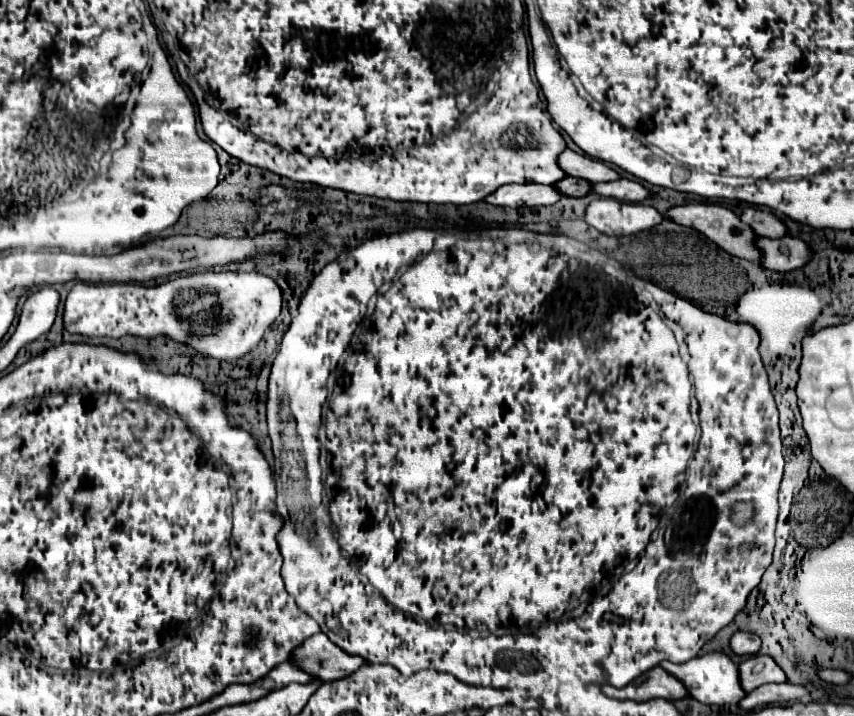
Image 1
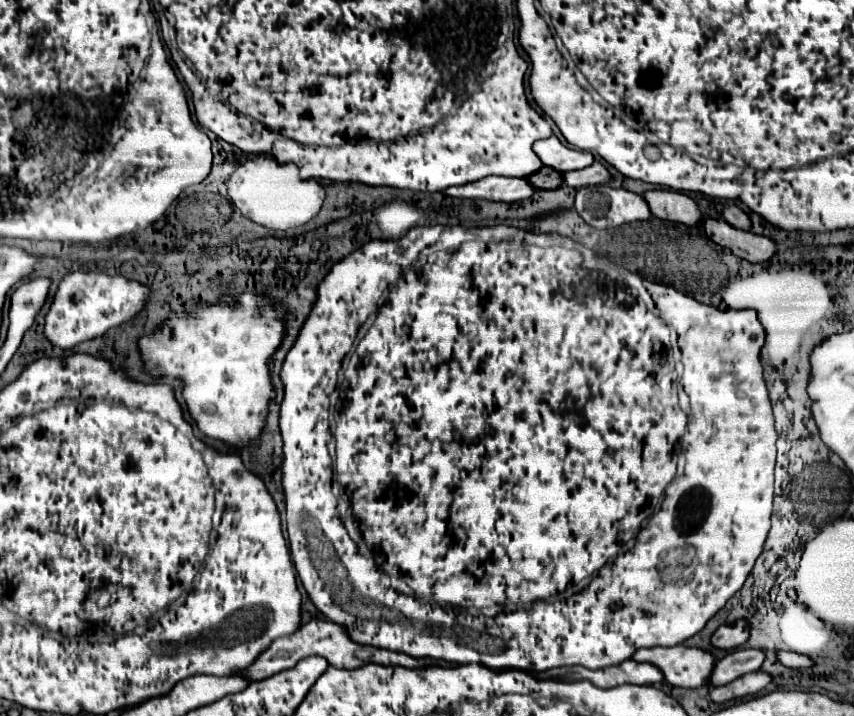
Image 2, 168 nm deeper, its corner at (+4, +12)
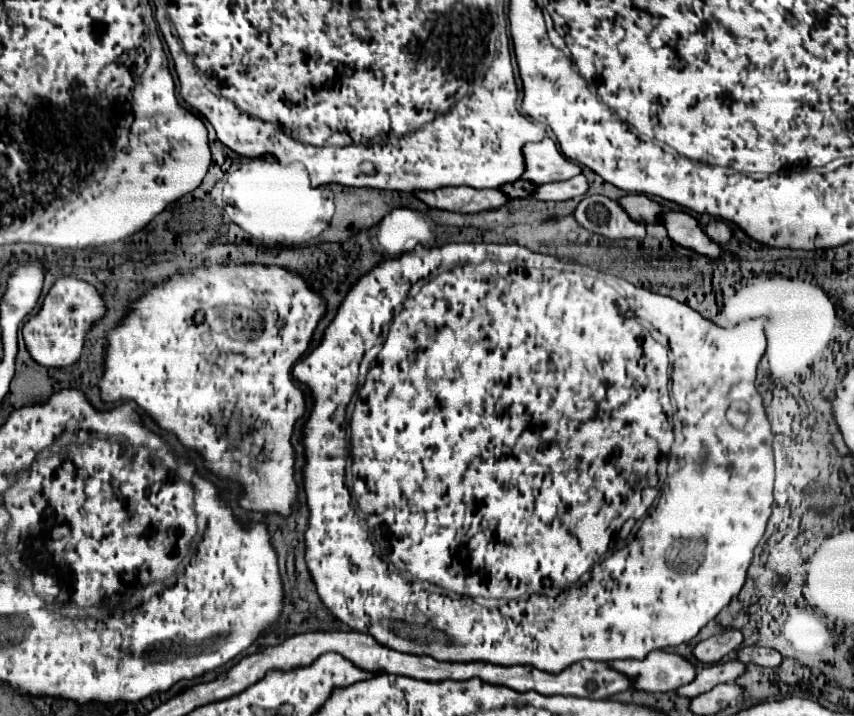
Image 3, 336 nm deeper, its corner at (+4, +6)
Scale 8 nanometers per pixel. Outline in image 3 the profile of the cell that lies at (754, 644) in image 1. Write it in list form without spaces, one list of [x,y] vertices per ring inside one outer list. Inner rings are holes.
[[[736,629],[722,631],[720,635],[714,635],[706,641],[700,641],[694,649],[692,655],[702,661],[702,663],[718,663],[724,655],[736,651],[742,645],[742,633]]]

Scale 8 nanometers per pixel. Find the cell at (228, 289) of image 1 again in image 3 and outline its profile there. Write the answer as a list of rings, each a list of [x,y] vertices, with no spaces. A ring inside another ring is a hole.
[[[60,277],[48,291],[48,295],[42,301],[40,311],[21,325],[18,332],[18,341],[26,343],[26,349],[30,357],[42,365],[42,367],[68,367],[78,361],[84,345],[84,335],[92,327],[96,319],[100,319],[106,313],[106,307],[102,303],[102,297],[96,293],[96,289],[80,279],[74,277]]]

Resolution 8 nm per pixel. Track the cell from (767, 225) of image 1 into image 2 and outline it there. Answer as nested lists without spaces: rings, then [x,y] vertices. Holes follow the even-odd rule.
[[[732,201],[726,203],[726,207],[724,207],[724,211],[722,211],[722,217],[724,217],[730,225],[734,225],[734,227],[738,227],[738,229],[744,229],[744,231],[752,229],[750,217],[748,217],[736,203],[732,203]]]

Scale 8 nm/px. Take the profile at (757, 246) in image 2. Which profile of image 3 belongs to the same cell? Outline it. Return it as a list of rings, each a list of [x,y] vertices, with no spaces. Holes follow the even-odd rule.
[[[662,211],[662,225],[674,243],[710,259],[718,259],[722,255],[722,247],[706,237],[704,229],[692,215],[684,211]]]

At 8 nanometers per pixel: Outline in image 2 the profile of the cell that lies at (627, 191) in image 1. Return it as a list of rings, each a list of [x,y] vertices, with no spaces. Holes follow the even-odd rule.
[[[594,163],[580,171],[564,173],[564,183],[570,187],[586,187],[586,185],[606,185],[612,181],[612,175],[602,163]]]

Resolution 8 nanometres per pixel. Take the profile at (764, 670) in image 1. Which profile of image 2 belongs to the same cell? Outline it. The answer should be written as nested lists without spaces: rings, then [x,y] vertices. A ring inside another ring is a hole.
[[[736,649],[732,653],[728,653],[724,659],[716,661],[716,667],[712,671],[712,679],[710,683],[714,687],[718,685],[726,685],[730,681],[736,681],[738,677],[758,671],[766,661],[764,651],[760,649]]]

